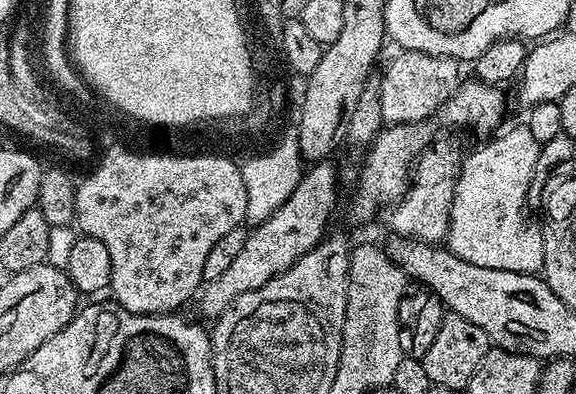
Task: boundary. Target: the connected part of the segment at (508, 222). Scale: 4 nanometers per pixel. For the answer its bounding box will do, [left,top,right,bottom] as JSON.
[446,124,541,274]

